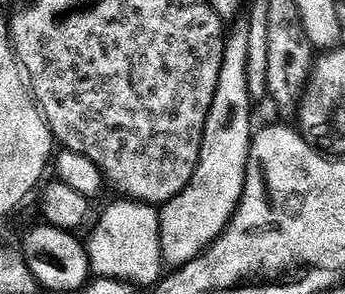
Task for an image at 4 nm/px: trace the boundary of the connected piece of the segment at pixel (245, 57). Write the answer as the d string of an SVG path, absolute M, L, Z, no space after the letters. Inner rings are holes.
M240 26L232 32L230 29L223 46L221 76L217 78L217 94L213 94L213 106L209 106L209 118L205 118L205 134L201 142L201 158L197 162L197 170L193 170L193 178L185 186L185 190L181 190L181 194L177 194L169 203L162 205L159 213L163 260L172 269L183 267L211 247L211 243L227 228L228 222L237 210L239 199L243 197L253 135L253 105L245 86L245 62L249 62L249 34L246 27Z

